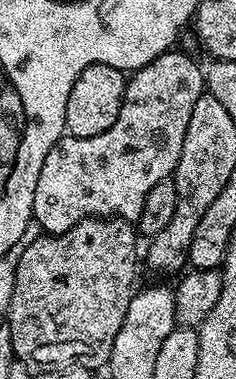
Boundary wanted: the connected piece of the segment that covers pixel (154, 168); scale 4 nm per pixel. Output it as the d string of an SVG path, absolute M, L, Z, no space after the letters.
M176 51L163 52L158 58L154 58L146 66L135 69L127 77L122 106L118 110L118 118L114 118L114 126L110 126L110 130L106 130L102 134L94 134L90 138L77 138L77 136L65 134L50 150L50 154L46 154L46 162L42 162L42 174L38 174L38 186L34 186L34 206L32 207L33 221L37 225L40 223L44 227L41 229L45 233L57 236L70 230L78 221L89 218L119 218L134 222L142 214L142 202L146 202L146 194L150 194L150 190L154 186L158 186L158 182L169 179L175 173L178 158L182 154L182 142L186 138L186 126L190 126L190 114L194 114L194 102L198 102L198 98L205 95L206 92L205 69L199 68L186 53Z

